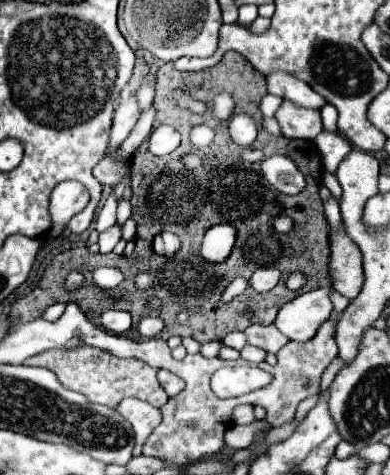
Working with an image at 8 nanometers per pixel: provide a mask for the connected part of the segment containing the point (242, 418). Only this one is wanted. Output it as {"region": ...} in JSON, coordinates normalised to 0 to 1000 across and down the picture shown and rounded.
{"region":[[[636,851],[605,855],[600,867],[595,867],[595,888],[600,888],[600,893],[641,893],[641,888],[651,888],[646,855],[636,855]]]}

